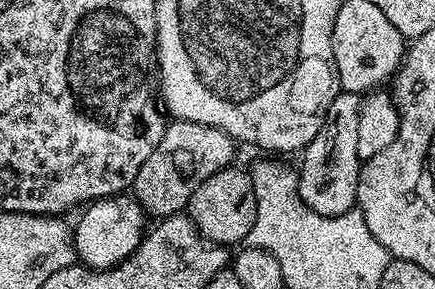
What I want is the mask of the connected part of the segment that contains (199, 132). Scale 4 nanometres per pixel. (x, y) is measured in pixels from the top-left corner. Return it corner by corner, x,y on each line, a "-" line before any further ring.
173,119
166,122
165,132
155,145
155,153
143,161
139,173
131,188
132,194
139,197
142,208
145,207
160,221
172,215
182,214
188,208
191,197
207,177
214,175
222,167
234,162
233,147
235,141
226,131
211,125
199,125
195,121

